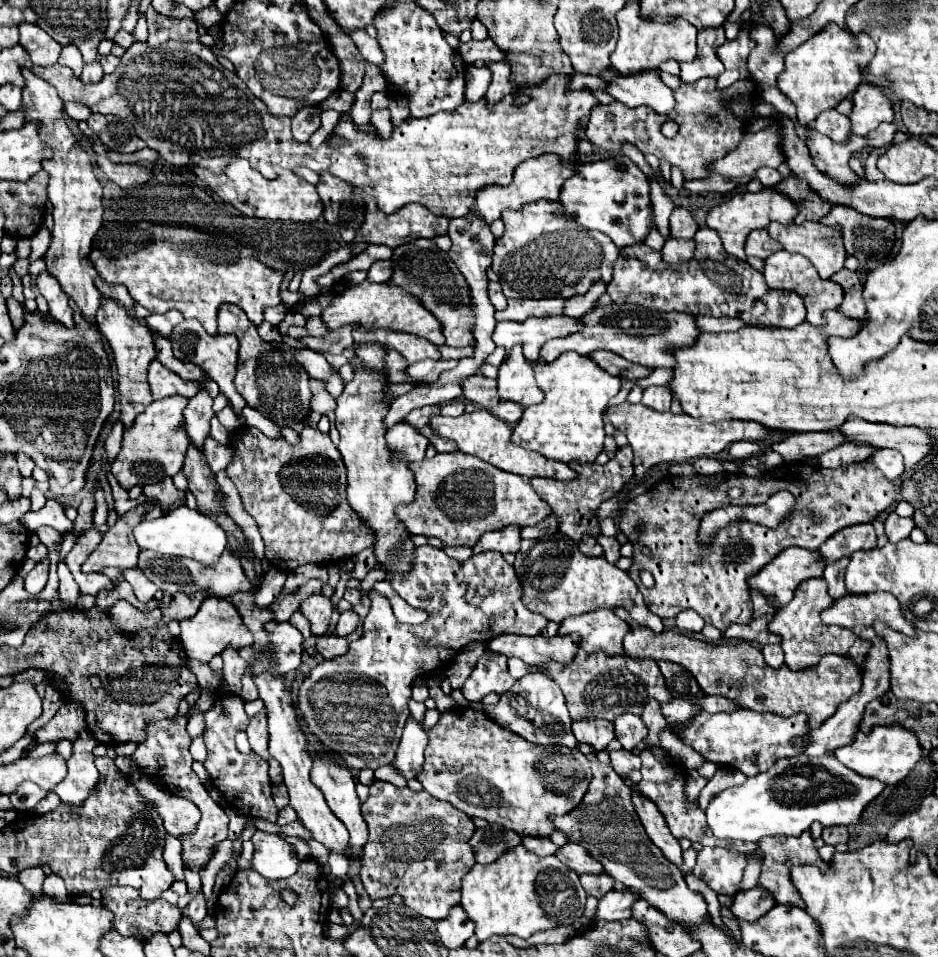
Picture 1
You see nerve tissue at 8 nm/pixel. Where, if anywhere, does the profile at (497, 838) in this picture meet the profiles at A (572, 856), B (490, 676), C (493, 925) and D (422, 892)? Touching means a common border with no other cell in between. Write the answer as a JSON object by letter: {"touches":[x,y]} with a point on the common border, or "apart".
{"A":"apart","B":"apart","C":{"touches":[498,857]},"D":{"touches":[471,846]}}

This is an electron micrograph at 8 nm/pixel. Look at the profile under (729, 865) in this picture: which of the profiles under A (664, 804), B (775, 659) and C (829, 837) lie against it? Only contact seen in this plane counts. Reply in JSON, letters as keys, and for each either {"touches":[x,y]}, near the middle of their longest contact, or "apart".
{"A":{"touches":[726,848]},"B":"apart","C":"apart"}

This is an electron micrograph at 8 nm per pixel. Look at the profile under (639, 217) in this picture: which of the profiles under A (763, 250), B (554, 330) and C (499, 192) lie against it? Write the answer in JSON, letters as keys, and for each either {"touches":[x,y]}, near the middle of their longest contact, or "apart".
{"A":"apart","B":"apart","C":{"touches":[562,185]}}

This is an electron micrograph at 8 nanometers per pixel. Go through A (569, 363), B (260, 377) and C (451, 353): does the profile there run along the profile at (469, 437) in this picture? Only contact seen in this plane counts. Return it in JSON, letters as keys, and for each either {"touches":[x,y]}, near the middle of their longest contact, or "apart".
{"A":{"touches":[533,450]},"B":"apart","C":"apart"}

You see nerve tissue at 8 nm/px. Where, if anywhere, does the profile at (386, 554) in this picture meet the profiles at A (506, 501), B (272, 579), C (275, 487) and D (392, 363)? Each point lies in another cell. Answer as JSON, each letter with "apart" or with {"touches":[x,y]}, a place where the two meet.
{"A":{"touches":[407,502]},"B":"apart","C":{"touches":[347,498]},"D":{"touches":[383,367]}}

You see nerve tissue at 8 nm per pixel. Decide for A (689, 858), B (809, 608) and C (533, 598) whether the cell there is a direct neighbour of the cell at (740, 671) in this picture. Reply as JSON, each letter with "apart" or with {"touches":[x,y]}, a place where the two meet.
{"A":"apart","B":{"touches":[820,659]},"C":{"touches":[644,625]}}

